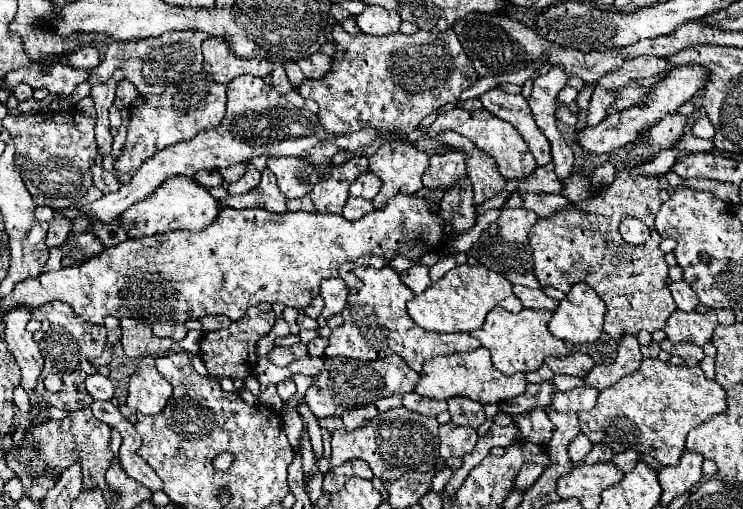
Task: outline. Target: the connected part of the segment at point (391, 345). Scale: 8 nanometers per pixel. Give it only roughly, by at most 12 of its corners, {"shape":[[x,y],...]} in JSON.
{"shape":[[356,268],[326,356],[428,358],[480,348],[406,312],[414,296],[392,268]]}

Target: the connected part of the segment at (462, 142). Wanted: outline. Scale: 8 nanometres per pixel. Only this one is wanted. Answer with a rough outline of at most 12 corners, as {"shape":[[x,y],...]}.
{"shape":[[448,132],[436,140],[466,154],[476,204],[504,188],[494,158],[468,138]]}

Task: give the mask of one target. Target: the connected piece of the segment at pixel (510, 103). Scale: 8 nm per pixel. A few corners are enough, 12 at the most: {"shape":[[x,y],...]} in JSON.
{"shape":[[496,86],[480,96],[488,112],[510,122],[536,164],[552,162],[550,144],[522,96]]}

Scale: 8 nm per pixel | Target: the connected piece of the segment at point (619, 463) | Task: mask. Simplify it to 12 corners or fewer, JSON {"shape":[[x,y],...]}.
{"shape":[[636,450],[614,454],[612,464],[630,472],[638,462]]}

